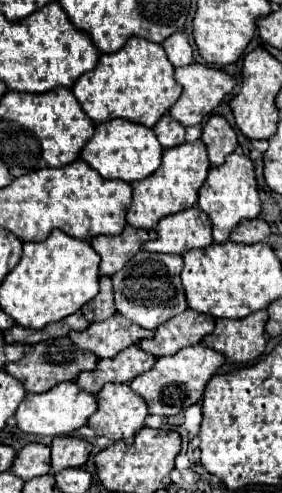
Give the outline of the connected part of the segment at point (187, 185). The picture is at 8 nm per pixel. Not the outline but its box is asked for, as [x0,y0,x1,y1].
[126,139,210,229]

